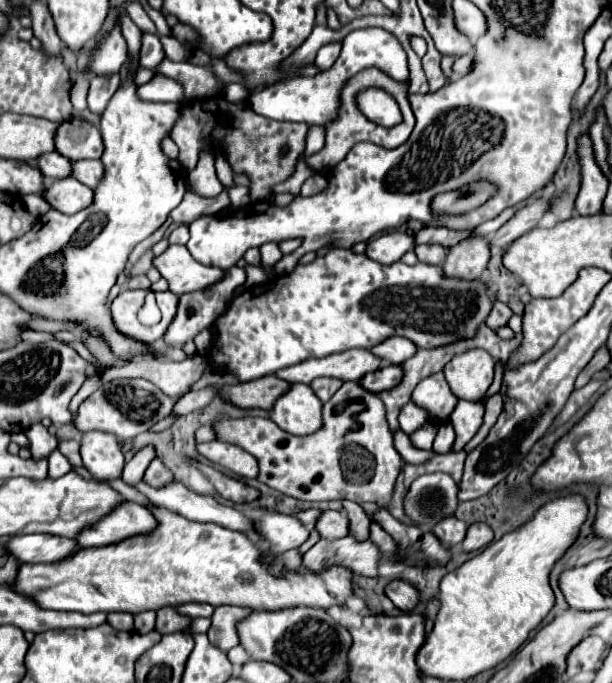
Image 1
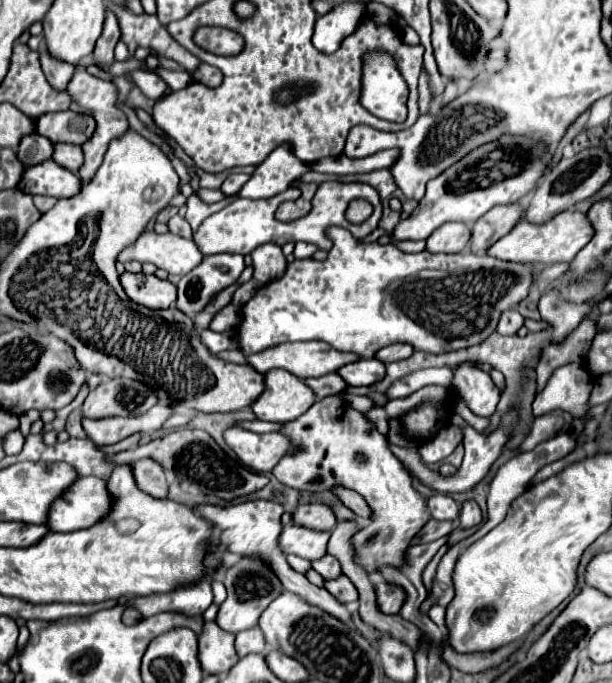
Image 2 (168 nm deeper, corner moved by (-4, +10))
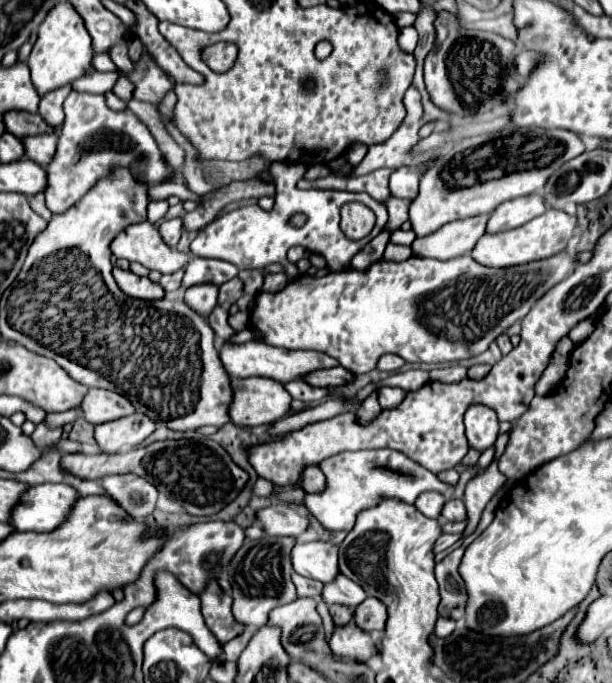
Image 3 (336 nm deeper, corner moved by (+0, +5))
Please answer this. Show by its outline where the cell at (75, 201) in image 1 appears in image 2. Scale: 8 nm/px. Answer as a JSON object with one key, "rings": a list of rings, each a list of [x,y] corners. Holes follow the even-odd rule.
{"rings":[[[43,161],[25,169],[25,177],[19,185],[29,195],[49,195],[57,199],[69,199],[81,193],[81,177],[55,161]]]}

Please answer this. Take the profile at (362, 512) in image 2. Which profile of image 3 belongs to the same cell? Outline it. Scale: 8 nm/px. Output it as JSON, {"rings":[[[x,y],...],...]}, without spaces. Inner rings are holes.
{"rings":[[[311,464],[311,466],[305,466],[303,472],[301,472],[301,478],[299,478],[299,484],[305,492],[321,492],[323,490],[323,484],[325,484],[325,476],[321,474],[319,466]]]}

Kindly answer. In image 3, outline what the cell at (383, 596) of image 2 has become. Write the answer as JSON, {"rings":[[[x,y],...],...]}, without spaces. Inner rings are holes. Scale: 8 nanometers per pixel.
{"rings":[[[367,598],[353,610],[353,622],[365,632],[381,632],[385,628],[387,610],[377,598]]]}

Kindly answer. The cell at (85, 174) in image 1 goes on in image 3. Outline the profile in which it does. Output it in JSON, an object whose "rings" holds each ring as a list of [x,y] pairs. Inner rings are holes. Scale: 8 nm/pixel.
{"rings":[[[49,132],[49,134],[35,134],[35,136],[25,136],[21,138],[21,144],[25,148],[25,156],[33,162],[37,162],[39,166],[45,166],[45,162],[49,162],[49,158],[53,158],[55,148],[57,148],[57,134]]]}

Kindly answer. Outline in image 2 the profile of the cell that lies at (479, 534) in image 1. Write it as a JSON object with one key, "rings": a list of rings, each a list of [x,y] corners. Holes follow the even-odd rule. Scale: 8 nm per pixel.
{"rings":[[[467,501],[463,503],[461,507],[461,517],[459,517],[459,525],[463,529],[471,529],[471,527],[477,527],[483,523],[483,513],[479,509],[479,505],[475,501]]]}

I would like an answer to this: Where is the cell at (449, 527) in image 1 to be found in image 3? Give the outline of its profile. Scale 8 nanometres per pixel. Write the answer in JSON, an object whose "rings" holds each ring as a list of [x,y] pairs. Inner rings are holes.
{"rings":[[[423,492],[417,500],[415,506],[421,514],[429,516],[429,518],[439,518],[441,514],[441,506],[445,504],[445,496],[439,492]]]}

